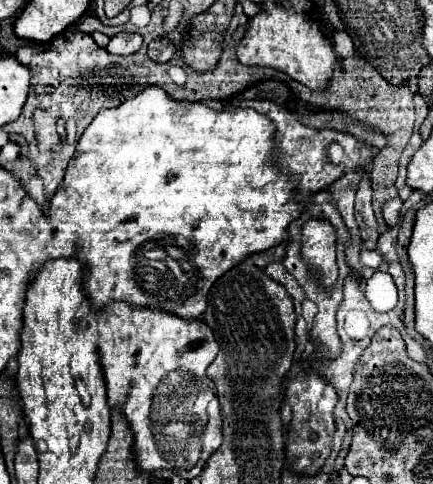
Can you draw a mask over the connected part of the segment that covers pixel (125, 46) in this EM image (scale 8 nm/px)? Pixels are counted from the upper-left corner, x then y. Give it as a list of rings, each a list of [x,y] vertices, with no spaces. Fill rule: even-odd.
[[[121,32],[117,36],[111,38],[111,42],[107,44],[107,50],[111,54],[121,54],[121,56],[127,56],[127,54],[135,54],[139,48],[141,48],[143,40],[139,34],[133,34],[133,32]]]

